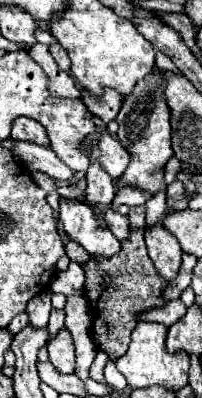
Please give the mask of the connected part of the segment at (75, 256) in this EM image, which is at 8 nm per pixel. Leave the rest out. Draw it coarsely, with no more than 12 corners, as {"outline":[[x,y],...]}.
{"outline":[[66,232],[66,256],[80,266],[86,264],[90,254],[72,240]]}

